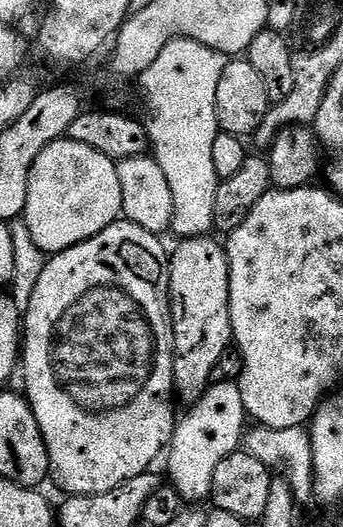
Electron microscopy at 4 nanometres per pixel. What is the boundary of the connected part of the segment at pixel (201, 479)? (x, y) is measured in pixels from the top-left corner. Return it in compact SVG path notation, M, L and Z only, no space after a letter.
M237 382L211 384L191 412L176 423L173 438L167 450L168 481L179 492L182 501L199 504L209 498L211 478L221 460L236 451L243 440L247 415L242 392Z

